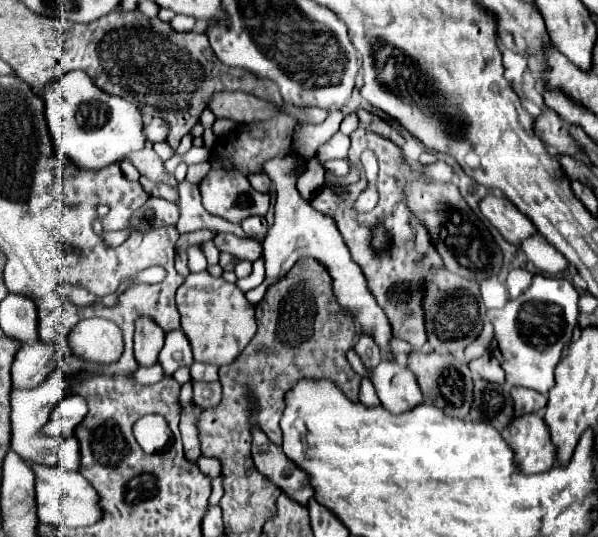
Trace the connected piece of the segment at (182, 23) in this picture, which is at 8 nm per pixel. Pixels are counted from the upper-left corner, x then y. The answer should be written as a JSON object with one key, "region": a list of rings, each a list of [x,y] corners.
{"region":[[[175,16],[169,24],[177,32],[191,32],[193,26],[195,26],[195,18],[191,18],[191,16]]]}

